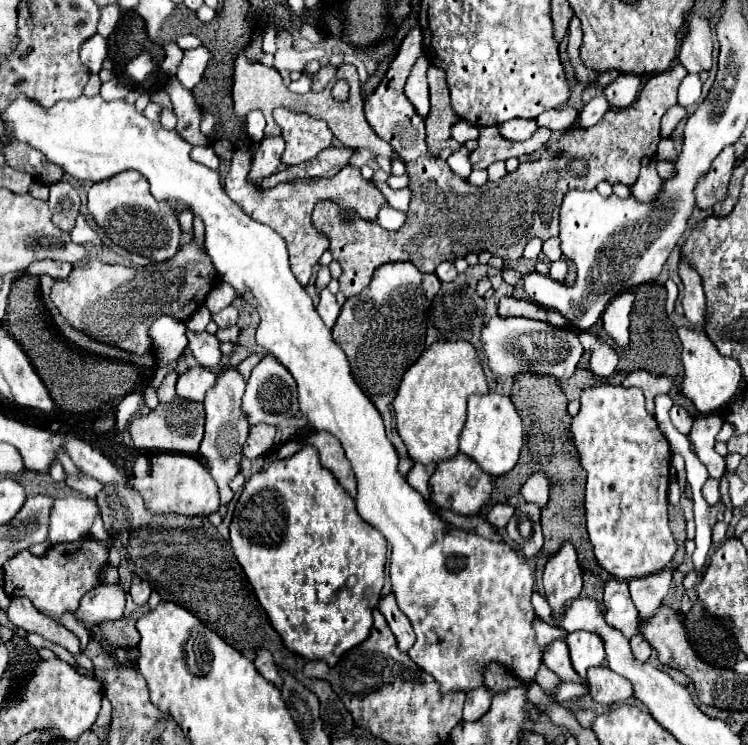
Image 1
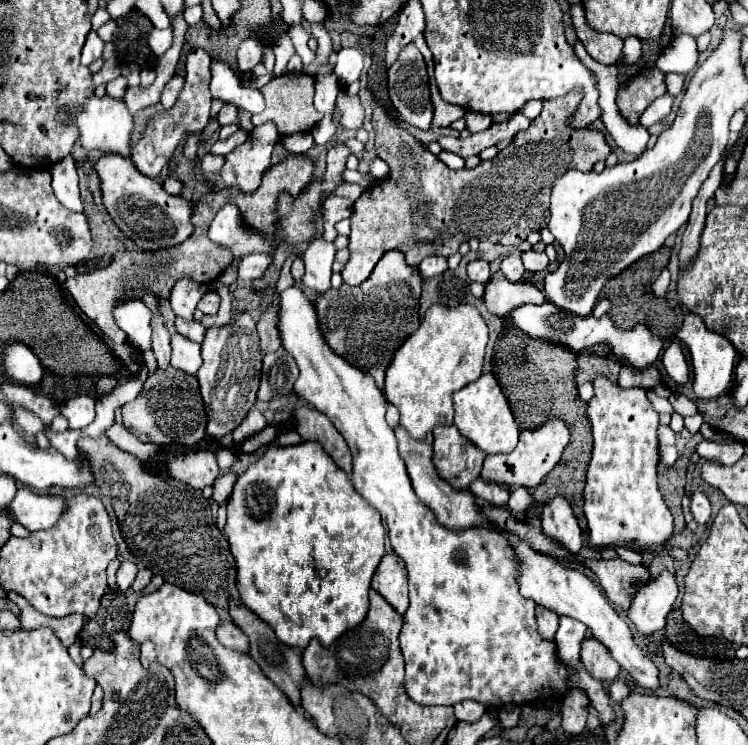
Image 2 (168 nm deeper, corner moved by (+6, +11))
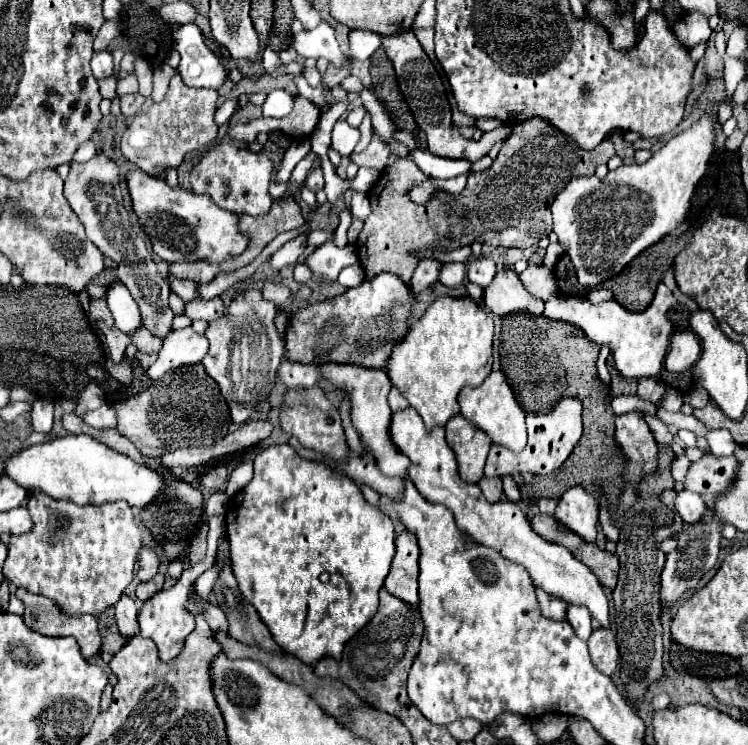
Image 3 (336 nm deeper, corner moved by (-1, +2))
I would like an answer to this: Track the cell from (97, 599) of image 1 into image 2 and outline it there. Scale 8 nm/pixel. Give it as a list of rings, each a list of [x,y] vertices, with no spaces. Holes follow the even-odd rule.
[[[123,561],[121,567],[119,567],[119,571],[117,571],[117,589],[123,591],[123,593],[127,593],[129,587],[131,587],[131,583],[135,581],[137,571],[139,571],[139,569],[137,569],[137,563],[133,563],[133,561]]]

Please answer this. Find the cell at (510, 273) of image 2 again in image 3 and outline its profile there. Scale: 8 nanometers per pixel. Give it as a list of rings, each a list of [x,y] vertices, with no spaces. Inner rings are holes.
[[[530,264],[522,274],[518,274],[522,286],[536,298],[548,300],[552,296],[556,296],[556,282],[552,276],[552,270],[546,266],[534,266]]]

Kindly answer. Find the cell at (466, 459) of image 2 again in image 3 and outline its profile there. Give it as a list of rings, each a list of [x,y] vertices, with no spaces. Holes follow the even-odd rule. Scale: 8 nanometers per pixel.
[[[462,416],[448,420],[446,442],[456,454],[460,478],[468,484],[476,484],[484,476],[484,464],[492,442],[488,442],[488,438],[484,438],[484,432],[476,430]]]

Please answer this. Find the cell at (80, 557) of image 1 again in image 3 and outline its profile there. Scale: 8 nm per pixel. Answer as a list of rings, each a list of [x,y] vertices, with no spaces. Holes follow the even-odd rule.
[[[32,494],[28,502],[32,516],[32,534],[12,536],[7,545],[8,554],[3,566],[4,577],[16,588],[26,588],[32,594],[50,598],[64,614],[82,616],[102,614],[108,606],[114,606],[124,588],[134,578],[134,560],[140,550],[142,526],[136,522],[132,508],[126,502],[112,502],[100,506],[76,506],[64,500],[52,500],[46,494]]]

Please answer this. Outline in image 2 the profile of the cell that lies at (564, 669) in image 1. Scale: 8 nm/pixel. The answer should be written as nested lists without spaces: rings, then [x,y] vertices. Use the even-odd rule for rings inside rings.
[[[537,605],[535,609],[535,619],[539,625],[539,633],[543,639],[553,639],[557,629],[559,629],[559,615],[553,613],[551,609],[545,609],[541,605]]]

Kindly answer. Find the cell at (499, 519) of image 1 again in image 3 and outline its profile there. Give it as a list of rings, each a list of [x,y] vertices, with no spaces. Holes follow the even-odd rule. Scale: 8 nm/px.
[[[482,478],[478,482],[484,498],[488,502],[500,502],[504,500],[504,490],[502,490],[502,480],[500,478]]]

